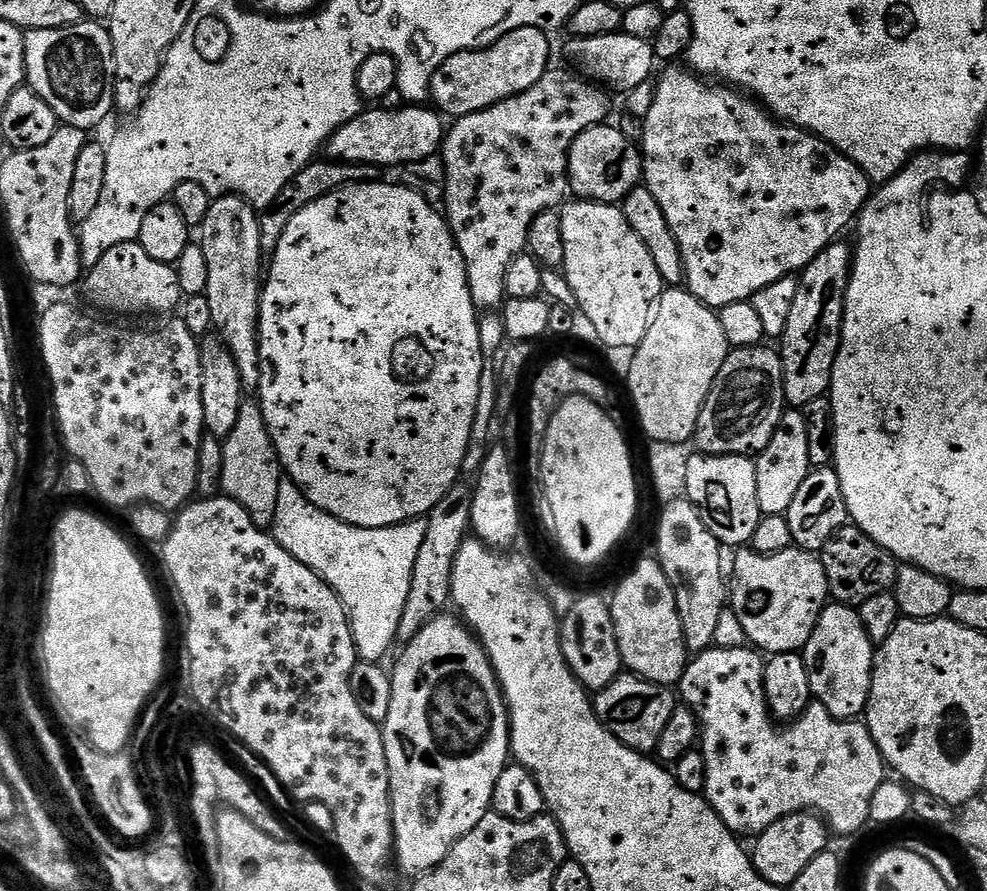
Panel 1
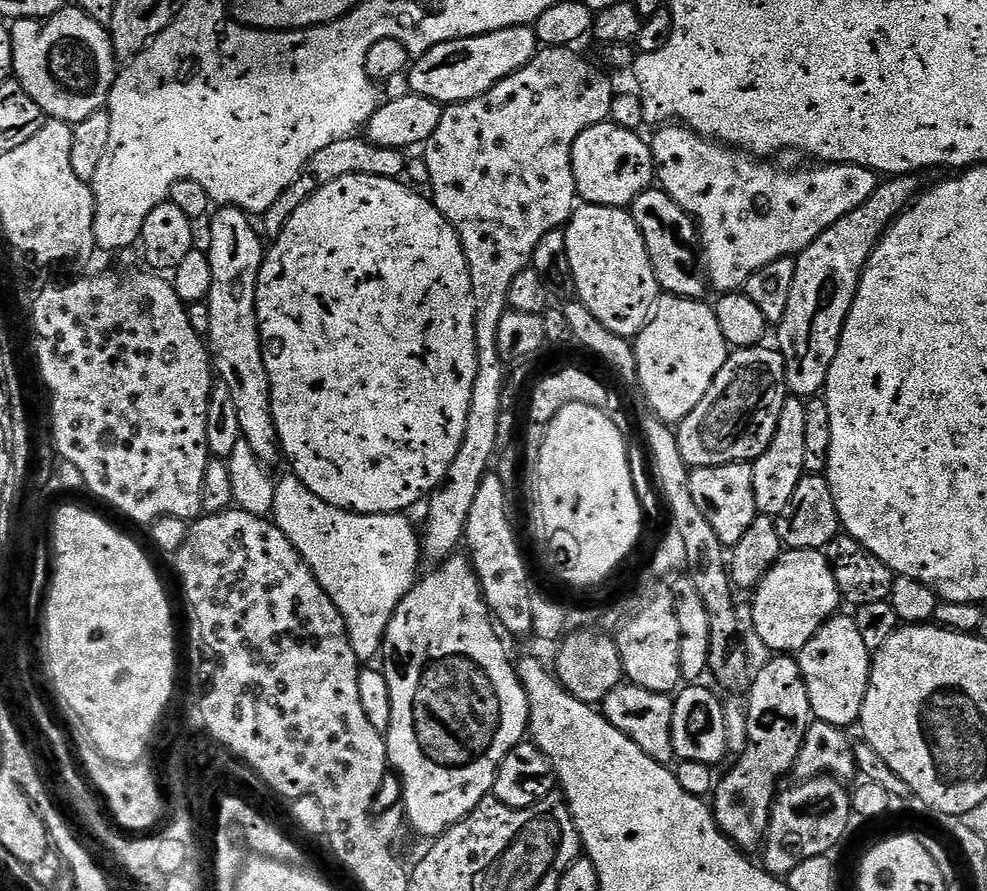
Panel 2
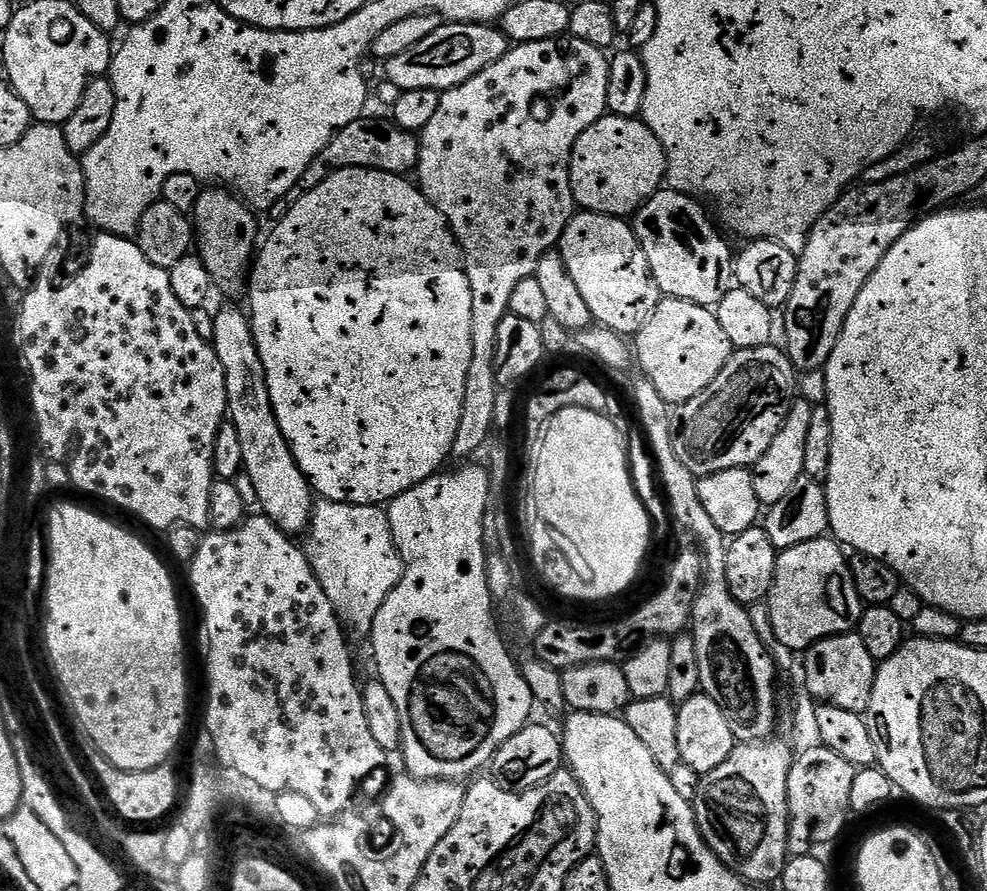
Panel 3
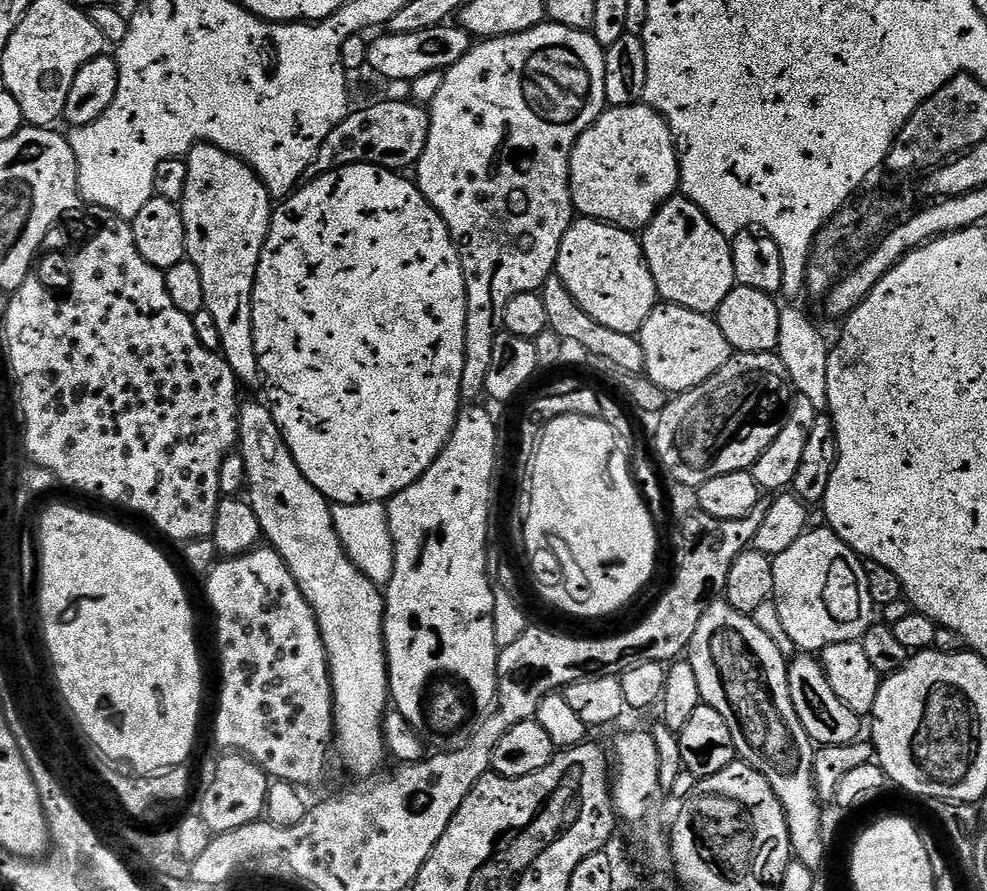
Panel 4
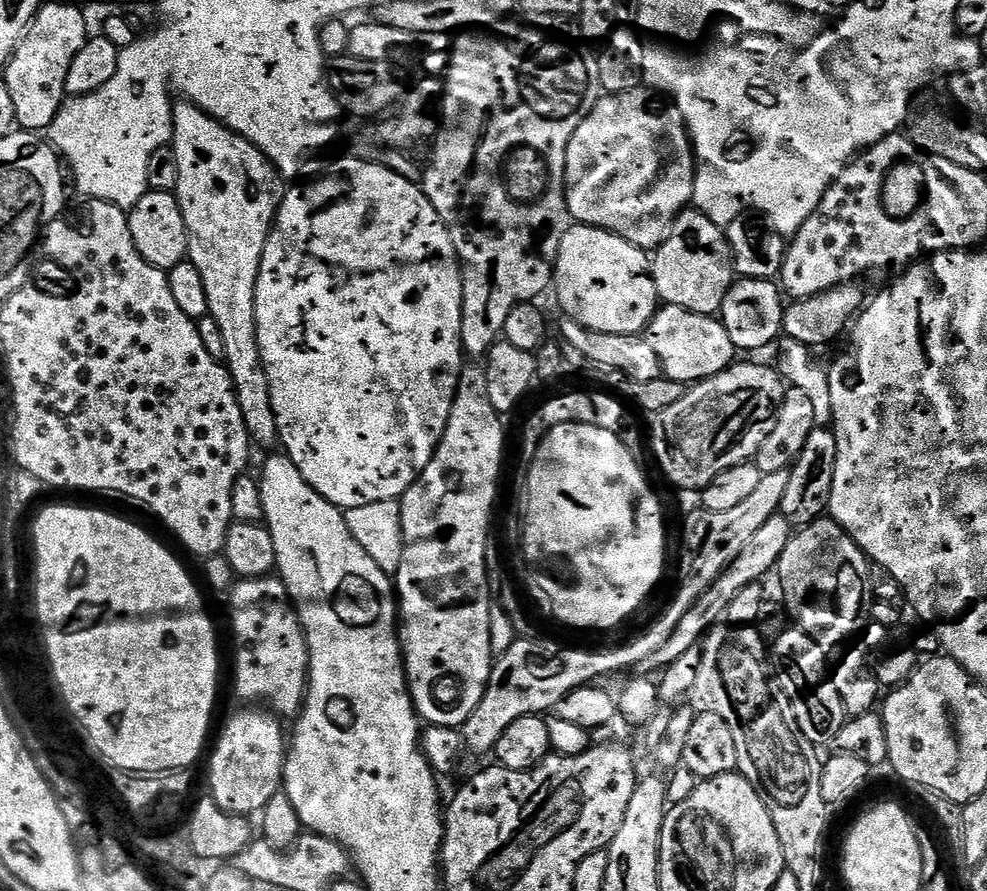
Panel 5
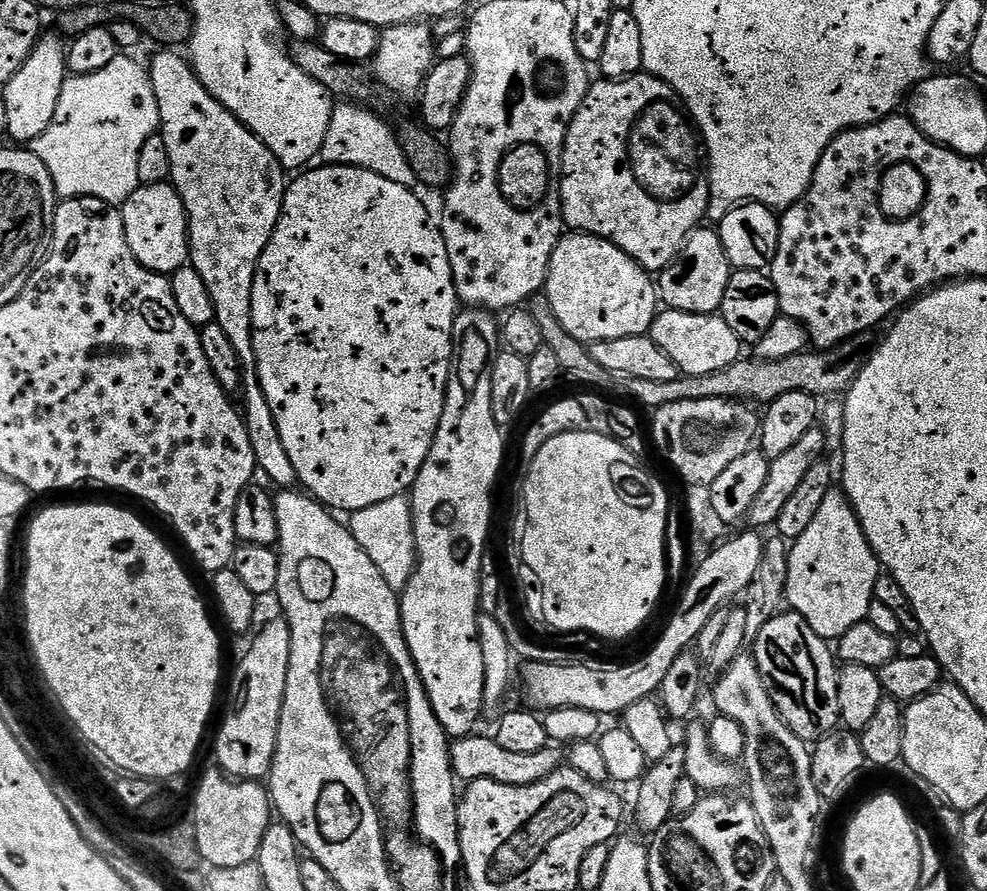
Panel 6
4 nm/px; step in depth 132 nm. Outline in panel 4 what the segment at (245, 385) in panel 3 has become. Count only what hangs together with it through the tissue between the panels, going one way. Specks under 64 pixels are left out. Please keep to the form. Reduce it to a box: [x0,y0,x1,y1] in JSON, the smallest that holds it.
[238,399,390,778]

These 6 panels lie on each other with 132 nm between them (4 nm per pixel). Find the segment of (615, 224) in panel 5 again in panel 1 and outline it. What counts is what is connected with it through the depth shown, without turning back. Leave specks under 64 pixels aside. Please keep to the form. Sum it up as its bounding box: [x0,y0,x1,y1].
[568,126,642,205]

